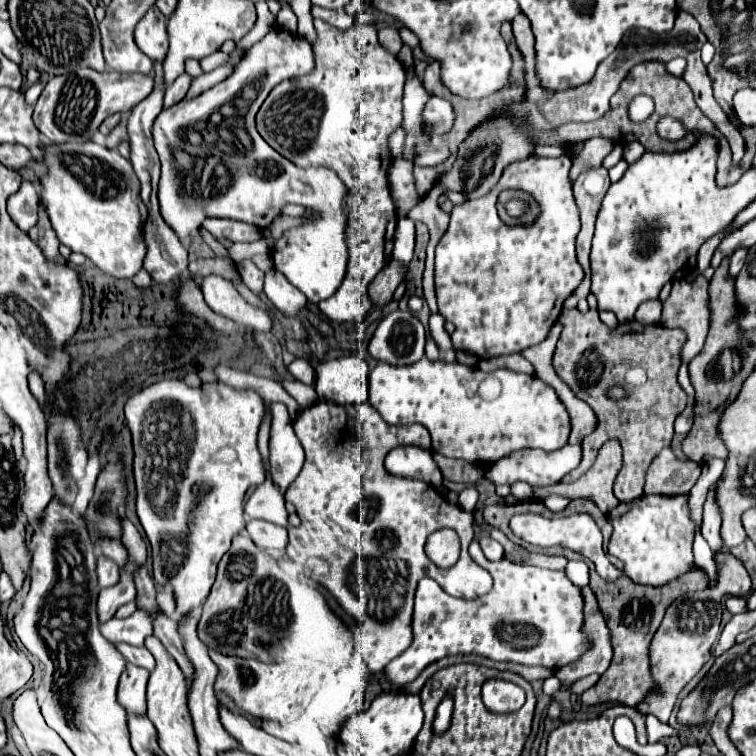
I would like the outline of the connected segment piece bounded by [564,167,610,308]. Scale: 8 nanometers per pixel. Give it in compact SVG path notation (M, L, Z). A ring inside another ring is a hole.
M604 167L582 172L573 185L574 200L576 200L578 212L580 212L580 234L576 238L576 254L578 254L578 262L584 270L584 278L582 278L580 286L564 302L566 308L575 308L581 298L586 298L590 294L589 256L594 235L594 220L596 220L600 202L602 202L602 198L604 198L609 187L608 170Z

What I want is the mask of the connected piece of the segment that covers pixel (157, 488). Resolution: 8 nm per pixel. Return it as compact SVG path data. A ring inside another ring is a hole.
M164 378L132 394L124 412L134 444L136 512L152 546L154 580L160 586L172 586L176 614L182 618L208 598L220 558L228 552L232 538L246 526L242 516L244 496L250 486L258 486L266 478L256 448L264 404L254 390L236 390L224 382L204 382L200 388L190 388L182 380Z

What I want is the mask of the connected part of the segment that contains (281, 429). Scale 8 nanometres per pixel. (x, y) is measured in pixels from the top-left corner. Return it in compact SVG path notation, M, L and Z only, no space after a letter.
M272 404L270 464L276 484L290 484L304 462L304 450L294 434L292 418L284 414L284 404Z

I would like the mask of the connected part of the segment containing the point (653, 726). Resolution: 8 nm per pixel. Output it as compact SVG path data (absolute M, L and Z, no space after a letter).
M646 716L646 728L648 728L648 742L650 744L654 744L654 742L658 742L662 738L670 738L670 736L680 738L676 728L672 728L670 724L660 722L656 716Z

